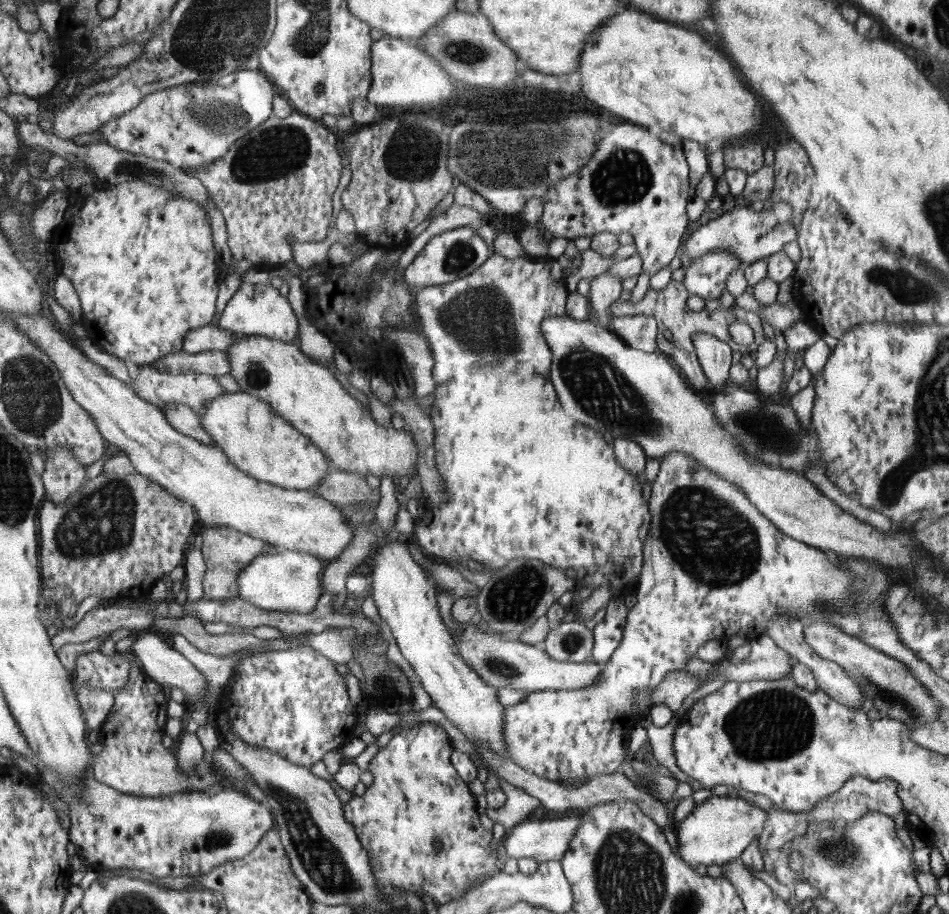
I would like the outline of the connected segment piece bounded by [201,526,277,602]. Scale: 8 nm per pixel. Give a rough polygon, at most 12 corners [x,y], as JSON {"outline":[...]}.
{"outline":[[207,526],[204,600],[239,596],[243,568],[277,551],[230,527]]}

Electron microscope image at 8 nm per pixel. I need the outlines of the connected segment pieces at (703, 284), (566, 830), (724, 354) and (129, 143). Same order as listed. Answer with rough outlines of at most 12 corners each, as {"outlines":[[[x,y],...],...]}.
{"outlines":[[[728,251],[691,259],[683,284],[718,300],[742,261]],[[578,817],[524,820],[501,844],[511,857],[560,861]],[[700,333],[695,351],[707,373],[707,393],[728,382],[732,347]],[[260,70],[154,92],[102,143],[208,168],[274,115]]]}

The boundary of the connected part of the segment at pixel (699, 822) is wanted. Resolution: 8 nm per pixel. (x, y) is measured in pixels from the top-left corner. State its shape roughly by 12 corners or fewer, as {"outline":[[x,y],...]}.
{"outline":[[712,795],[675,823],[681,859],[738,859],[768,812]]}

